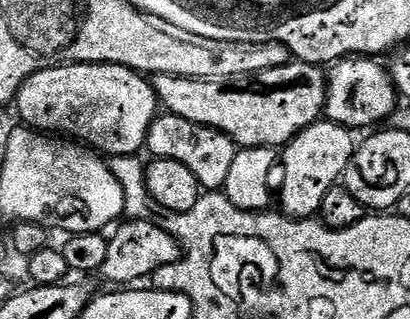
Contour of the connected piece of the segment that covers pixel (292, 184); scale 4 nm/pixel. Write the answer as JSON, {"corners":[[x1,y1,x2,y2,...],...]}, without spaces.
{"corners":[[322,119,311,127,307,127,301,133,296,133,287,142,279,153,279,181,281,177,281,193,279,189,279,201,281,197,280,212,286,217,292,217,294,221,307,221,316,218,323,207,323,199,331,187,335,187,344,178,347,167,353,158,355,148,354,134,345,126]]}

